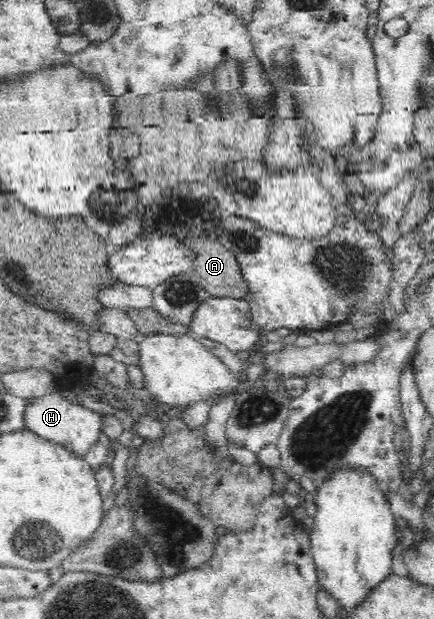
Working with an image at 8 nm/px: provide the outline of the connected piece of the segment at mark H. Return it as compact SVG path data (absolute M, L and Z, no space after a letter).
M56 391L28 401L24 414L24 428L35 433L38 437L64 446L67 450L84 457L100 437L100 432L102 432L101 418L102 415L99 413L95 413L83 405L75 405L69 397L63 397L63 395L59 395L59 391Z

